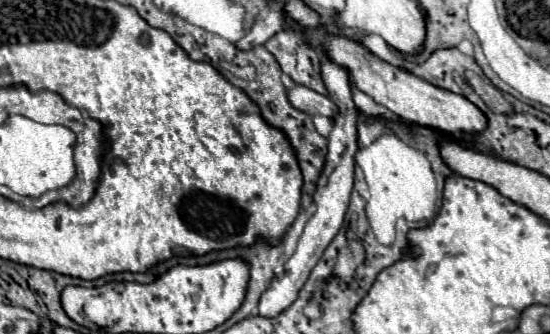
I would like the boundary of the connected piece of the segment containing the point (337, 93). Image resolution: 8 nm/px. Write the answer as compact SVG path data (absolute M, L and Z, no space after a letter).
M329 57L321 59L321 79L329 91L331 101L337 103L339 107L339 115L335 119L335 127L329 135L329 153L327 153L327 161L325 161L325 169L319 177L317 183L317 191L313 195L313 201L317 203L317 211L315 215L307 221L305 231L299 239L297 251L289 257L289 261L285 263L285 271L283 275L275 277L271 283L271 289L267 289L261 295L259 301L259 315L263 317L275 317L279 315L283 309L287 309L295 299L299 289L305 285L311 269L315 267L315 263L319 261L319 257L323 255L325 247L331 243L331 239L337 235L337 231L343 225L343 217L349 205L349 197L351 197L351 189L353 189L353 157L357 153L357 107L351 99L351 77L349 71L341 65L337 65L335 61L331 61Z

